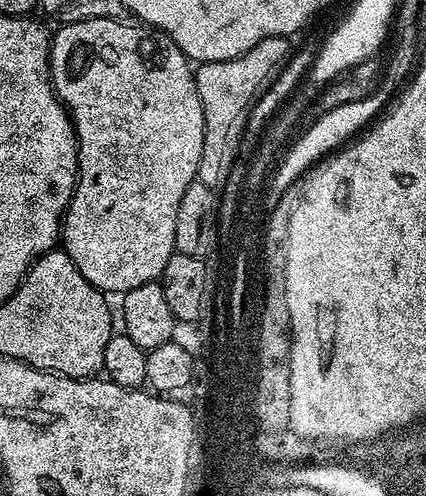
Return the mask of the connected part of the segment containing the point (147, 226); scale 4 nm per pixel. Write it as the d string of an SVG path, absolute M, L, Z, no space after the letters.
M111 17L70 21L62 24L58 28L61 30L54 32L49 42L49 77L53 80L53 90L57 92L61 104L69 110L73 130L77 132L77 186L73 189L69 206L65 208L65 219L61 227L63 248L75 263L75 267L79 267L83 279L90 281L106 295L130 293L143 283L157 281L165 270L167 259L171 259L175 252L175 215L179 215L179 203L187 192L187 187L191 187L191 183L197 180L205 134L203 103L199 99L195 69L185 52L166 33L141 23L124 25L125 23L124 20Z

